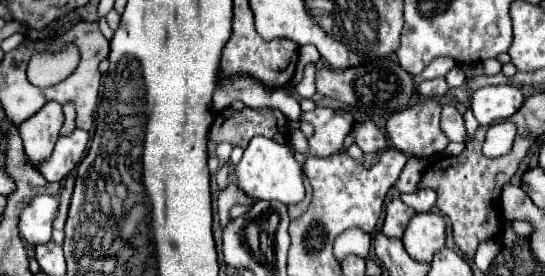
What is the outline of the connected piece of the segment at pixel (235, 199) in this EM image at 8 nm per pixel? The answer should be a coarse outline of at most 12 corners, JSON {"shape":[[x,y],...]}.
{"shape":[[235,183],[219,193],[217,211],[223,225],[230,222],[233,205],[252,205]]}

